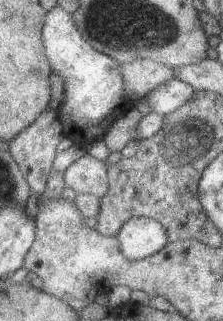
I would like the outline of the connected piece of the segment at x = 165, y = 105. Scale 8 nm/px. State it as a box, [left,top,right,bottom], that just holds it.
[145,78,195,115]

